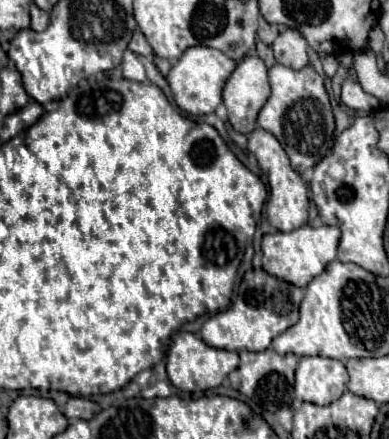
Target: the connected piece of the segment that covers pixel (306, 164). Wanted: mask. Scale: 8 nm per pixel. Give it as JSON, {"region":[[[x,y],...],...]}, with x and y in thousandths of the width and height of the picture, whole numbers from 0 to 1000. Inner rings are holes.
{"region":[[[704,146],[689,159],[699,214],[663,255],[658,282],[710,310],[720,333],[735,342],[751,383],[761,392],[781,392],[807,383],[853,337],[859,328],[859,255],[848,237],[848,219],[833,200],[833,178],[807,159],[807,150],[781,150],[776,159],[756,159],[725,146]]]}

